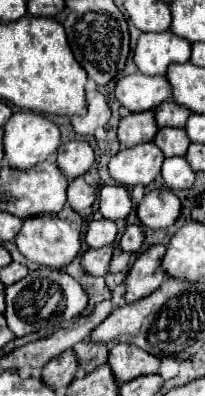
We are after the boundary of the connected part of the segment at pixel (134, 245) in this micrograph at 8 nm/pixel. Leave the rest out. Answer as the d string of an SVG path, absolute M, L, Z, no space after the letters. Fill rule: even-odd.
M128 225L122 239L120 239L120 247L126 253L136 253L144 243L144 231L140 225Z

